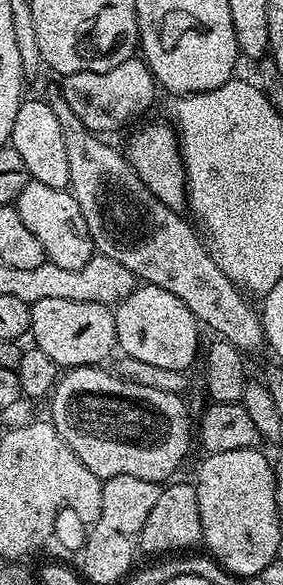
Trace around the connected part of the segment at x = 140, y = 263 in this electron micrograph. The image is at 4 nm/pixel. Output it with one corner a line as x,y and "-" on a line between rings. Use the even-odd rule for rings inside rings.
52,80
42,94
42,100
54,112
58,124
62,124
62,140
66,144
66,164
70,164
70,180
68,185
74,200
78,200
78,208
82,208
82,216
86,216
86,228
90,228
90,236
95,251
106,255
108,259
116,260
123,267
129,268
132,274
143,283
154,287
164,288
181,299
197,318
197,321
216,330
219,337
234,344
241,352
263,347
265,343
263,321
248,306
247,297
243,291
230,281
229,277
217,266
215,258
207,245
200,240
201,235
182,218
177,211
162,204
160,200
143,184
141,178
134,172
127,157
102,141
99,135
92,133
83,126
75,116
61,90
61,83

